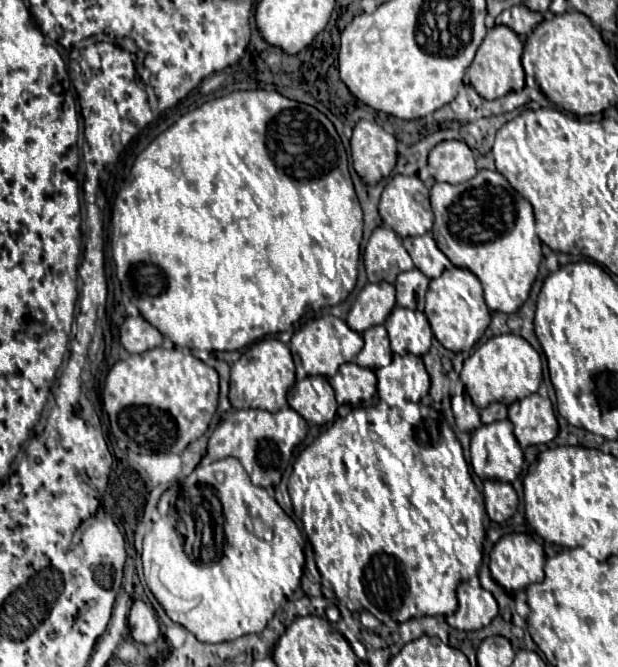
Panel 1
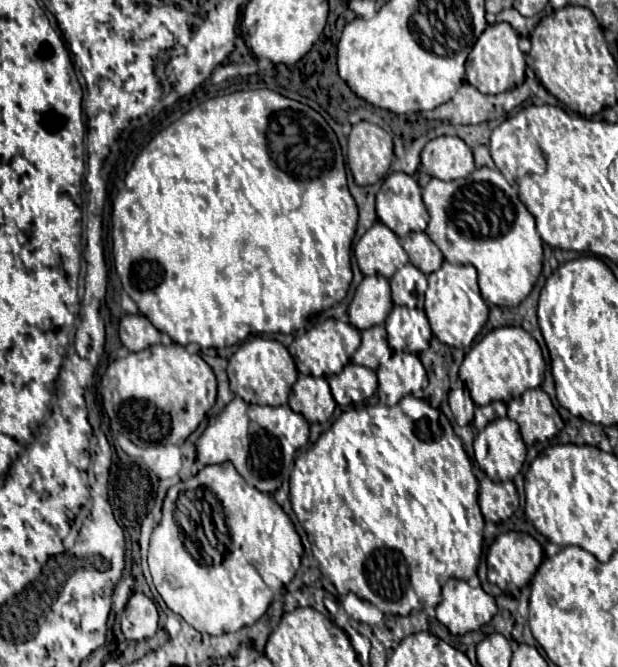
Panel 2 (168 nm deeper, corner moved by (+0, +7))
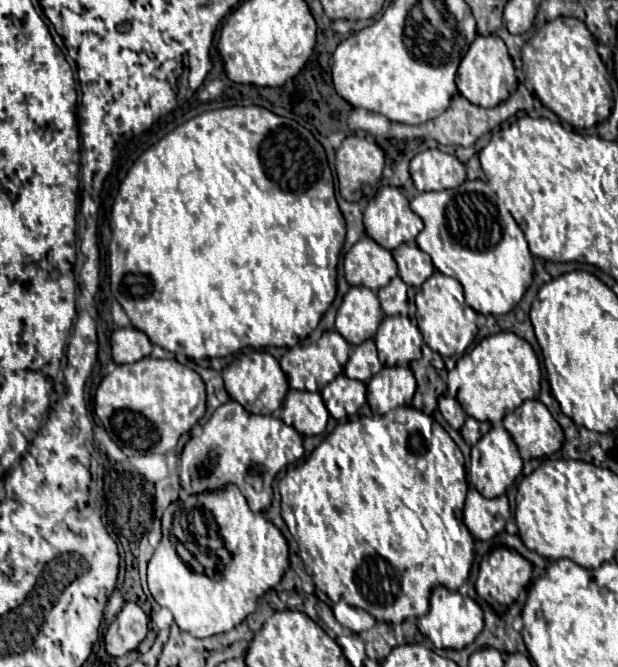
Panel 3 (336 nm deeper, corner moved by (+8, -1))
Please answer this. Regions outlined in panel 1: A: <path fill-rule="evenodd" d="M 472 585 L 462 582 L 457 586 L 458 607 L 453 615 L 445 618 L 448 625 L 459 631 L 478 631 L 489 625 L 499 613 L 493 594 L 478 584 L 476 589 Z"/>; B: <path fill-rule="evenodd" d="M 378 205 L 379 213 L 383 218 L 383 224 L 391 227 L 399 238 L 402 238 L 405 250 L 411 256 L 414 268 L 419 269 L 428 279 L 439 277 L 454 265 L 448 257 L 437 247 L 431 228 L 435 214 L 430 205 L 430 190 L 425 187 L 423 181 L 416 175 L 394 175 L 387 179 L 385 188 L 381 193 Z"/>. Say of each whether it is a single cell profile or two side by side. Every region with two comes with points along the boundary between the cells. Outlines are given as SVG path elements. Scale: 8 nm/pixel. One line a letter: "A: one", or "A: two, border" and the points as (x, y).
A: one
B: two, border (429, 232), (414, 236), (404, 236), (402, 238)

